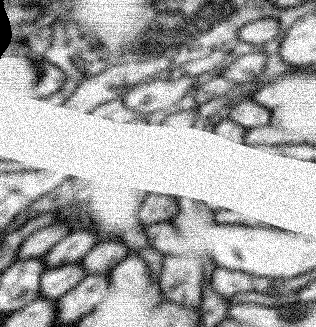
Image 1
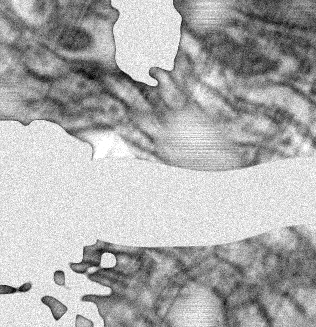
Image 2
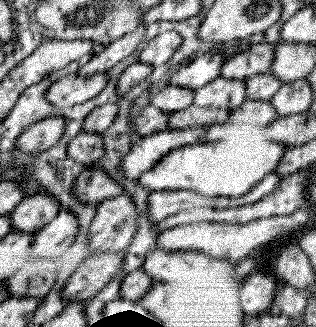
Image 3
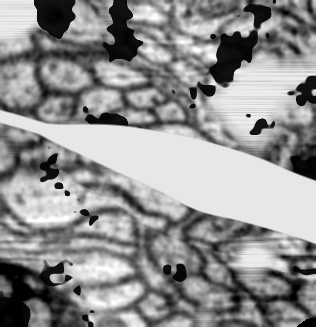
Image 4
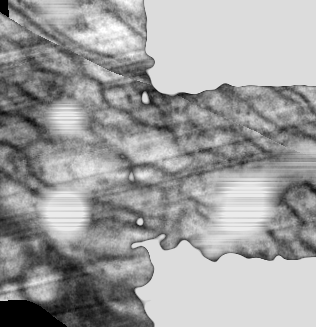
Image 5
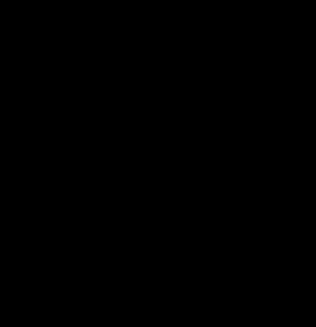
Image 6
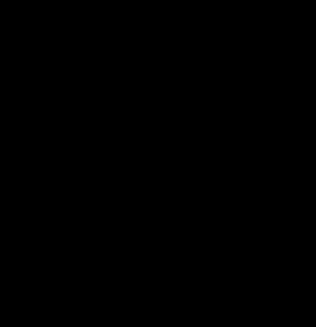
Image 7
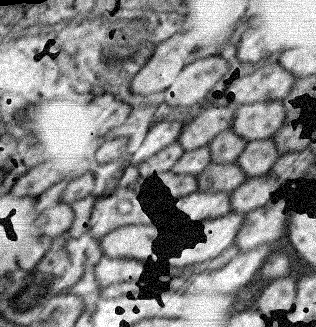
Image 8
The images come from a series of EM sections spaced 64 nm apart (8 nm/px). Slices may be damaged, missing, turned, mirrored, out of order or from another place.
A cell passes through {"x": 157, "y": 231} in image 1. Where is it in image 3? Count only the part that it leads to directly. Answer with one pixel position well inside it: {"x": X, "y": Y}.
{"x": 93, "y": 186}

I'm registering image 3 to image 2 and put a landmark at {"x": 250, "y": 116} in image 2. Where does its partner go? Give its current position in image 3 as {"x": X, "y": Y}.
{"x": 84, "y": 68}

